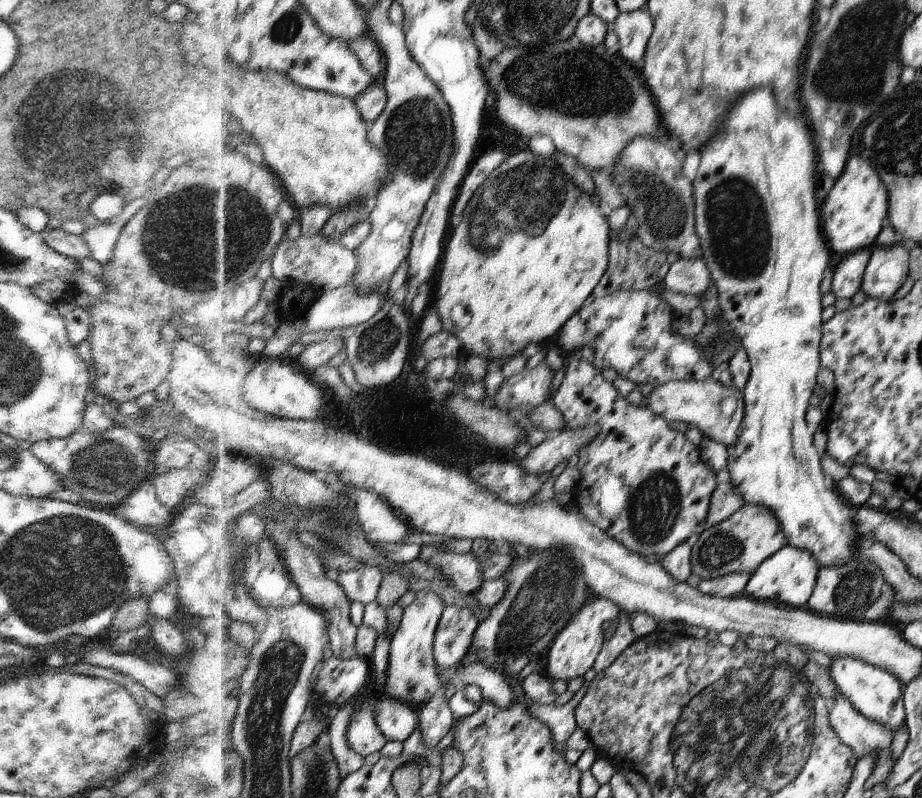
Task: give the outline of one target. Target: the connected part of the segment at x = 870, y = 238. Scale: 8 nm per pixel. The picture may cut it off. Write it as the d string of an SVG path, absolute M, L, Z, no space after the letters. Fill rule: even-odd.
M852 156L852 160L848 160L848 172L844 172L844 176L839 176L835 180L832 192L820 206L821 230L824 230L828 244L831 244L832 250L836 252L836 260L832 260L832 270L835 270L836 266L853 252L863 251L868 249L868 246L872 246L876 236L882 232L886 214L889 214L890 189L883 183L878 171L872 168L874 168L872 164L864 162L858 156Z

